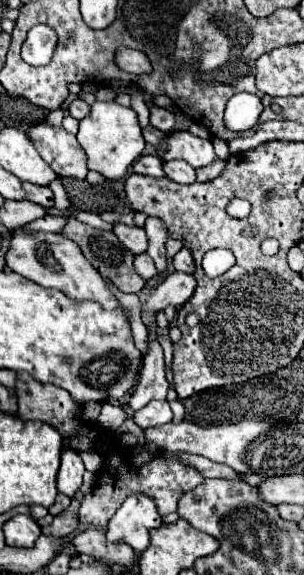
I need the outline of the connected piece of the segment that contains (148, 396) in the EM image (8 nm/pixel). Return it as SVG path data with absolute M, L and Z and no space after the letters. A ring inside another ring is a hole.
M148 327L148 331L150 331L150 351L144 355L140 383L128 401L132 413L146 407L152 399L166 399L166 393L168 393L168 381L166 381L166 371L164 371L164 353L156 339L158 337L156 329Z

